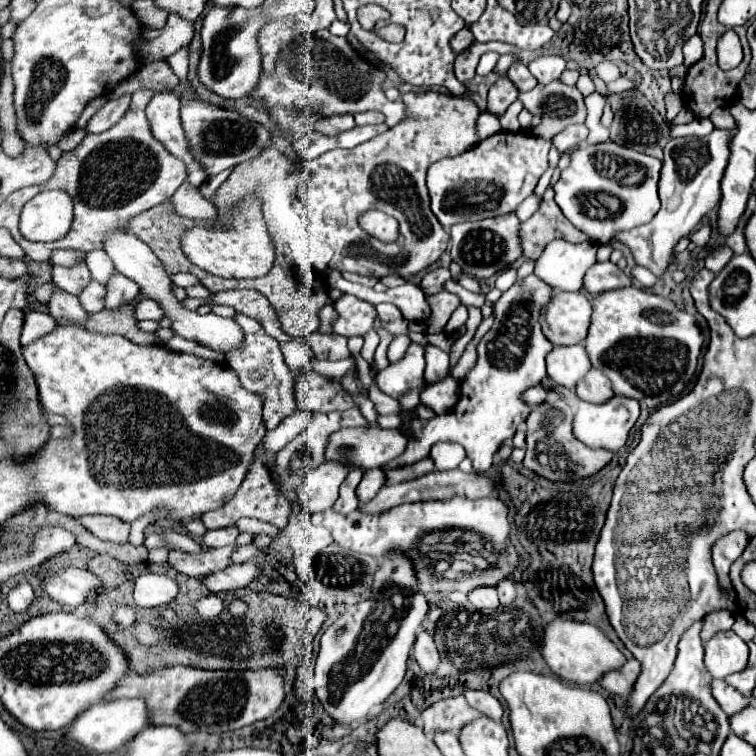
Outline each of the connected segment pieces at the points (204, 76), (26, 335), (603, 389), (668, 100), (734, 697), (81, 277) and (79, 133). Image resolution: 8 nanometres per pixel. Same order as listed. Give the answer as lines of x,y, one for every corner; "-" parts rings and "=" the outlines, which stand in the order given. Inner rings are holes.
212,7
208,11
202,25
202,55
198,63
198,77
206,89
226,99
242,99
254,89
262,71
256,35
266,23
266,19
258,19
258,9
=
30,311
26,315
26,323
24,323
24,329
22,329
22,345
30,345
34,341
38,341
40,337
52,333
56,329
56,323
54,319
48,315
48,313
40,313
40,311
=
592,369
590,375
586,375
578,387
576,387
576,395
582,399
582,401
588,401
588,403
606,403
610,401
616,393
612,389
612,383
606,375
602,375
602,371
598,369
=
670,91
666,97
664,97
664,103
666,103
666,109
668,109
668,119
672,119
676,113
680,113
680,109
684,107
682,103
682,95
680,93
674,93
-
672,115
672,117
670,117
=
714,679
714,683
712,683
712,695
714,695
714,699
718,699
720,707
728,715
740,713
742,709
746,709
754,701
752,697
746,697
746,695
738,693
732,685
728,685
726,681
720,681
720,679
=
84,263
76,265
76,267
70,267
70,269
54,265
52,281
60,289
64,289
64,291
68,291
72,295
80,295
82,289
92,281
92,275
90,275
90,271
88,271
88,267
=
76,129
76,131
72,131
66,139
62,139
62,141
58,143
58,147
60,147
62,151
72,151
74,147
78,147
78,143
80,143
84,137
86,137
86,131

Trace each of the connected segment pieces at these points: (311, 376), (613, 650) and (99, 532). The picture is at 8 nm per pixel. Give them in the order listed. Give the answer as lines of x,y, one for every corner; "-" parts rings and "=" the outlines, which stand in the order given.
306,371
295,378
294,397
297,408
310,415
356,407
352,395
342,389
338,379
324,377
316,371
=
554,619
546,625
542,639
542,657
546,659
554,675
576,685
598,685
598,681
608,671
616,671
626,663
622,651
598,627
572,619
=
84,515
78,517
78,521
98,539
112,541
112,543
126,543
130,533
130,523
120,521
118,517
108,515

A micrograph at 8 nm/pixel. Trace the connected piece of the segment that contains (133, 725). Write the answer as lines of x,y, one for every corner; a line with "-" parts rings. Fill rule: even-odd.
114,699
114,701
102,701
82,715
70,725
70,739
84,745
88,751
94,753
112,753
132,741
144,727
148,727
148,709
142,699

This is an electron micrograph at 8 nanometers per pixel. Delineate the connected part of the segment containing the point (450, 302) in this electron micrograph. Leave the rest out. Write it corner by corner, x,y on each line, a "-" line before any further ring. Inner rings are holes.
440,291
436,295
428,295
426,297
428,305
430,305
430,317
422,319
422,323
426,325
424,333
426,335
434,335
434,333
444,333
444,327
452,315
452,311
460,305
460,299
448,291

